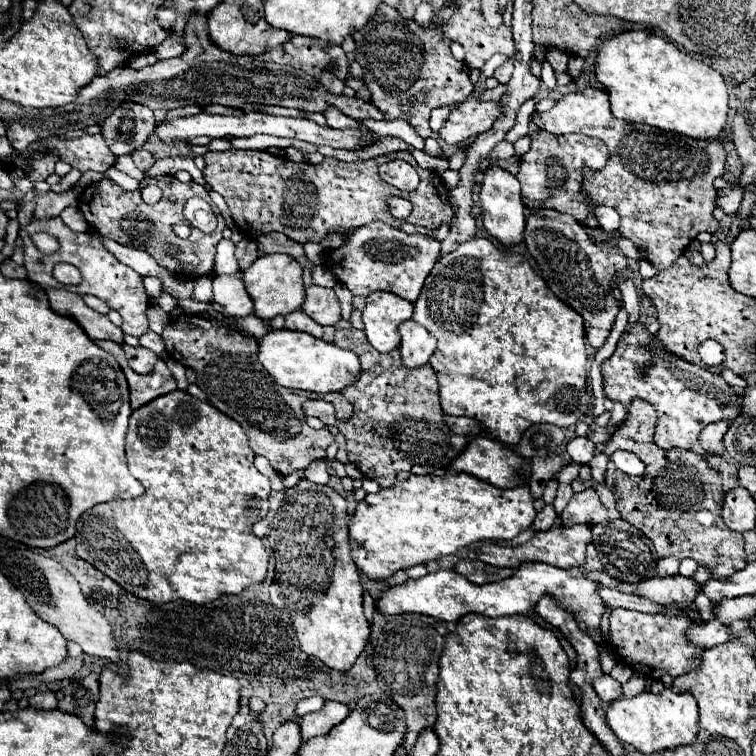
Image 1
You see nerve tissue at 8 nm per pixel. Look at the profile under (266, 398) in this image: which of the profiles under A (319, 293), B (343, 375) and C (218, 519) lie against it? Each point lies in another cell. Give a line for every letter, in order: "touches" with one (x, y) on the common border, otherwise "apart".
A: apart
B: touches (274, 379)
C: touches (237, 422)

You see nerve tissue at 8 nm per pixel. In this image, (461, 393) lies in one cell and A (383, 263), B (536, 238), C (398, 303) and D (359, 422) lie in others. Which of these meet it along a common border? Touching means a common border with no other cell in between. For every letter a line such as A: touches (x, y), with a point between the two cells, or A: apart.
A: touches (424, 280)
B: touches (561, 299)
C: touches (413, 310)
D: touches (438, 387)

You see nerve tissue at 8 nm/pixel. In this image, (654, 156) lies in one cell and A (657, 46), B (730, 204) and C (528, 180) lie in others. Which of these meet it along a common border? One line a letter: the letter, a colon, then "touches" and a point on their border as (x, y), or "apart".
A: touches (651, 125)
B: touches (715, 198)
C: touches (583, 134)

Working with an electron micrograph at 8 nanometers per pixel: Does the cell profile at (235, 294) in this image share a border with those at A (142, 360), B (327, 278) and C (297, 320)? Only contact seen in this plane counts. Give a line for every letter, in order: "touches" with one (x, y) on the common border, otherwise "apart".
A: apart
B: apart
C: apart

